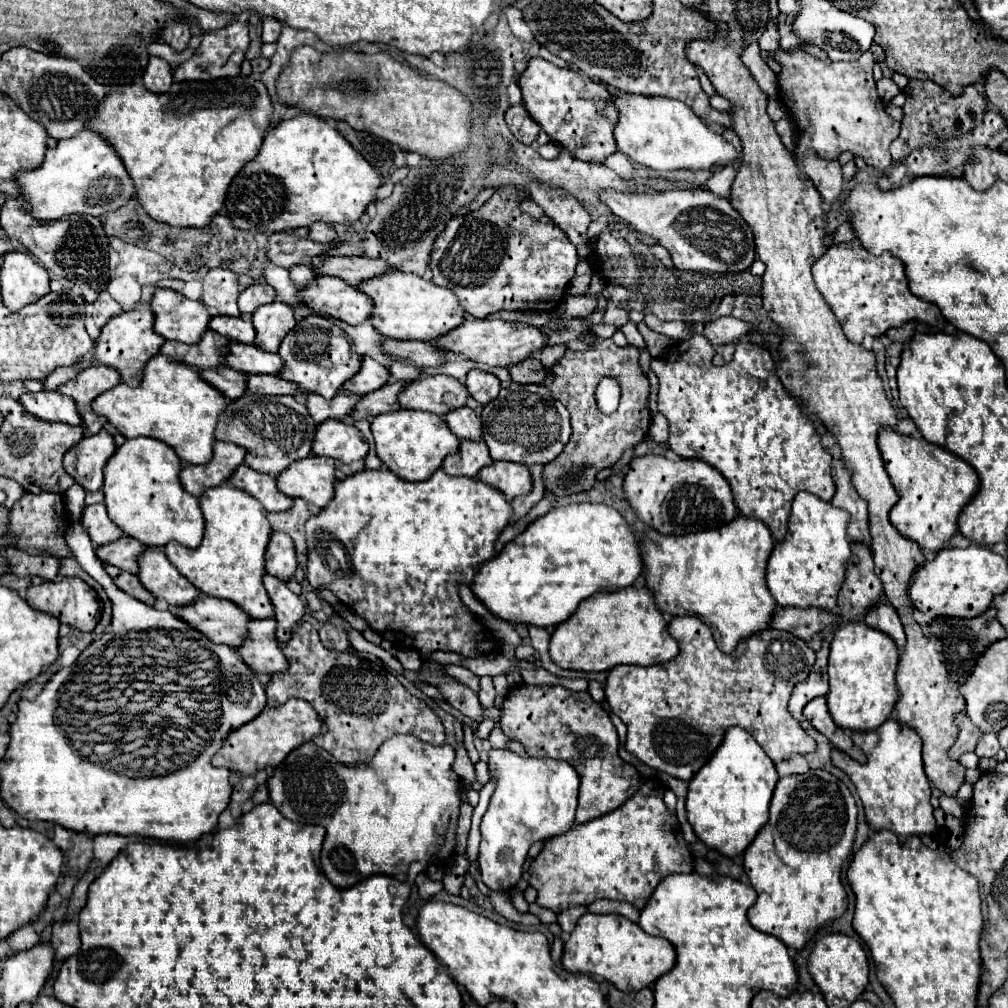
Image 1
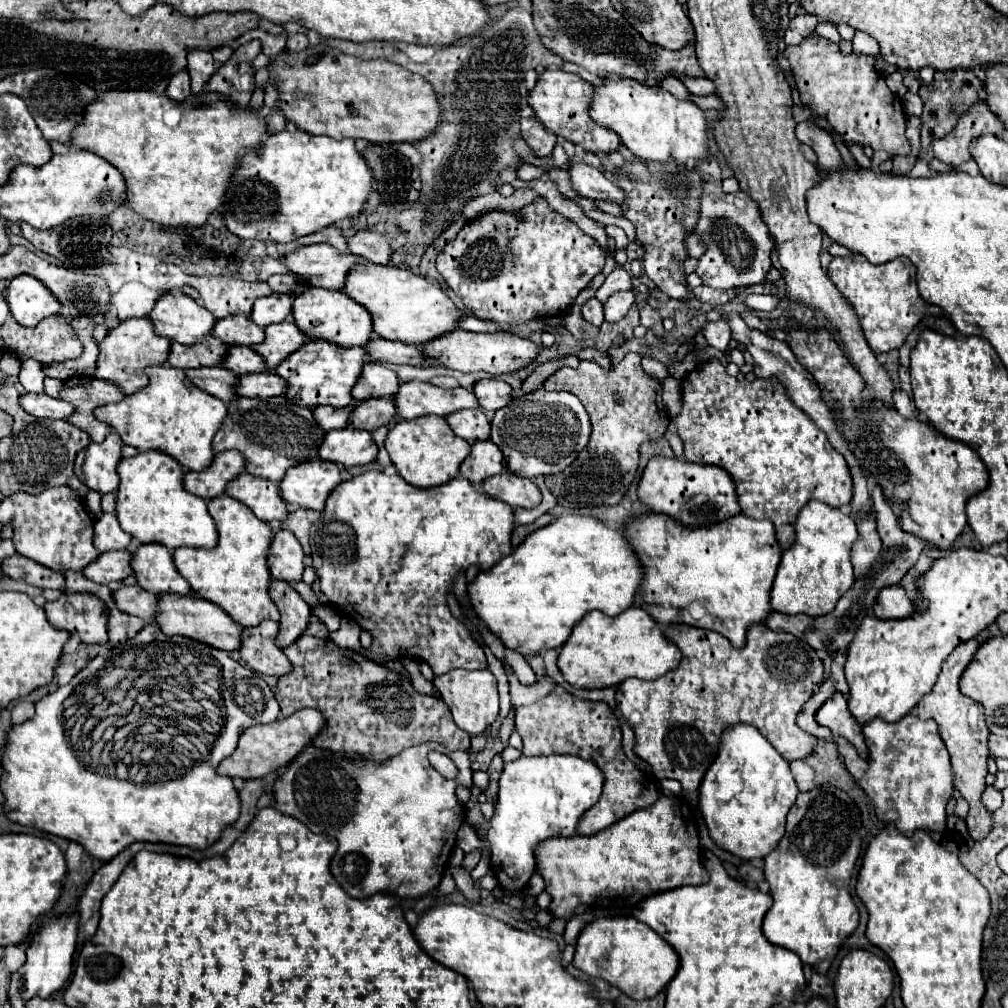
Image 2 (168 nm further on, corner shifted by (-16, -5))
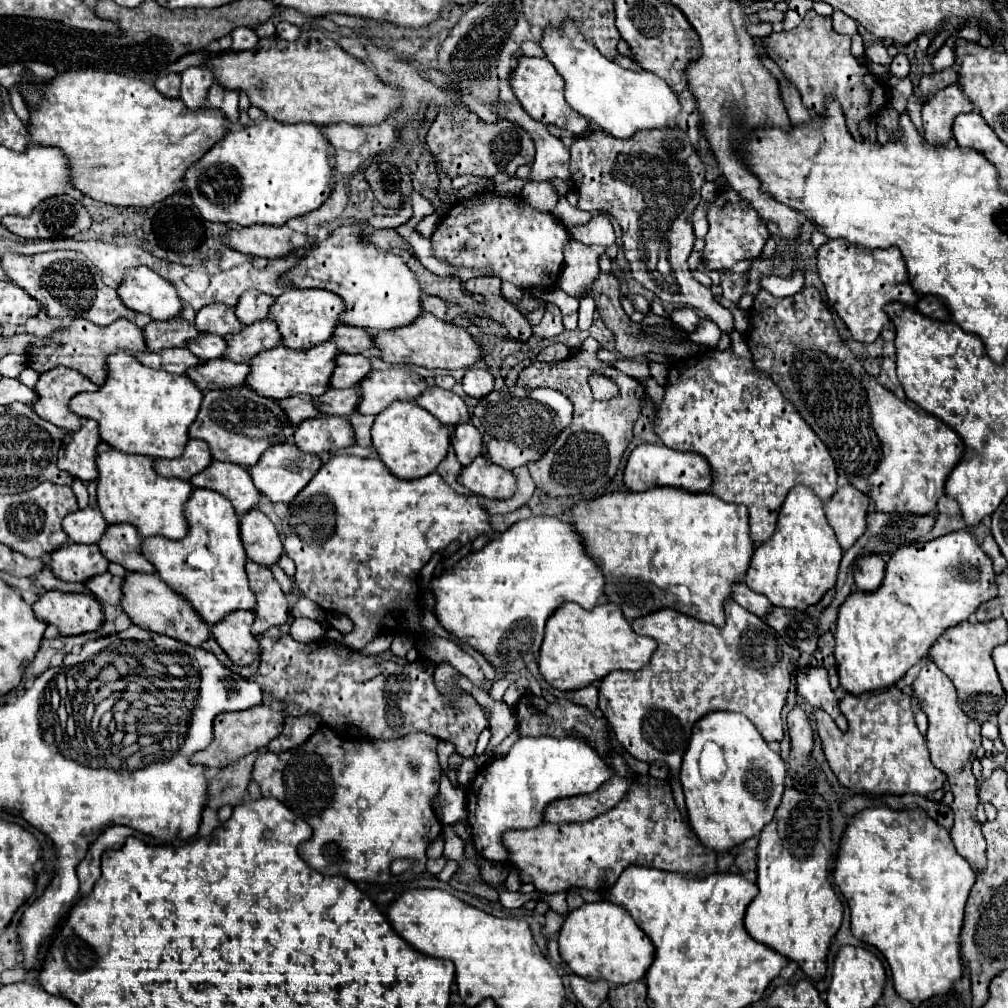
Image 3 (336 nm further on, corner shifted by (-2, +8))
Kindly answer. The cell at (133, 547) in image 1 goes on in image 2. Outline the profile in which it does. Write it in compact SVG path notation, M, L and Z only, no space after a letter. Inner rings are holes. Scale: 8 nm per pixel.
M108 551L104 555L98 555L92 565L84 569L84 575L96 583L108 585L112 581L122 581L124 577L132 575L132 553L130 551Z

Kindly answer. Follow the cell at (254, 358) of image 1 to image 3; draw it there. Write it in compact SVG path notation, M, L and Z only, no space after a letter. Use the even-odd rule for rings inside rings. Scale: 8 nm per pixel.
M198 334L194 340L190 340L190 344L186 344L186 348L200 360L212 360L224 354L226 342L216 334Z

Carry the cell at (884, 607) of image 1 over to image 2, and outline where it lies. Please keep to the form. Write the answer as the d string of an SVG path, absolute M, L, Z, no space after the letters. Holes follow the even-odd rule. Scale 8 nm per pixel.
M900 585L884 587L874 603L878 619L908 619L914 615L914 605Z

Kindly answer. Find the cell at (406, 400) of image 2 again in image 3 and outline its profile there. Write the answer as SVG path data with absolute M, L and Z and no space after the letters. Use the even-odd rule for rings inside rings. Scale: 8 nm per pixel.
M390 368L382 372L372 370L360 382L362 404L358 412L376 416L396 400L416 400L426 388L428 382L406 368Z

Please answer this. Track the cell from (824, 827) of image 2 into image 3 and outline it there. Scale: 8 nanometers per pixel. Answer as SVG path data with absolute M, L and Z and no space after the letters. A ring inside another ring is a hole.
M786 788L782 802L774 814L774 820L764 826L758 846L758 896L750 902L744 918L746 932L760 944L778 950L788 960L796 962L806 976L812 980L822 980L826 974L826 954L832 936L842 924L842 902L836 896L832 884L828 882L828 866L832 860L832 840L830 840L830 810L828 804L818 794L798 792Z

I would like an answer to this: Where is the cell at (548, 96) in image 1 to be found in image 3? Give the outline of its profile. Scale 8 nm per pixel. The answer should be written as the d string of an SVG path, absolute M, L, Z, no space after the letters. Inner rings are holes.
M520 56L518 64L510 76L510 88L522 108L542 124L554 124L558 128L568 130L570 134L586 134L588 120L580 116L570 104L564 100L564 78L556 72L556 68L546 58L528 58Z

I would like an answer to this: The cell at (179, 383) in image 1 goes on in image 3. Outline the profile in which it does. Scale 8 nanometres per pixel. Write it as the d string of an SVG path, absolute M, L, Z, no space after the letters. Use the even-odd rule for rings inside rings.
M116 352L108 356L106 362L108 378L96 392L82 392L74 396L68 402L68 408L80 416L80 418L94 418L98 422L100 438L110 444L114 450L122 450L126 454L144 454L150 458L178 458L184 452L184 446L188 442L188 428L196 420L200 402L202 402L202 390L198 390L192 380L186 380L186 376L180 374L168 374L164 370L154 370L144 364L140 364L132 354L128 352Z

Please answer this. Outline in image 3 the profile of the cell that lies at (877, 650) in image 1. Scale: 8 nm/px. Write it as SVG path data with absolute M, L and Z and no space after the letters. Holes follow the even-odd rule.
M958 530L930 542L896 548L890 554L890 560L886 564L886 576L880 588L874 592L858 592L858 590L852 592L838 612L834 632L836 638L834 656L838 664L840 686L850 694L862 694L894 686L910 670L910 666L920 662L920 658L930 650L930 646L944 630L968 620L980 604L984 604L994 596L996 596L996 582L992 560L984 554L976 538L966 530Z

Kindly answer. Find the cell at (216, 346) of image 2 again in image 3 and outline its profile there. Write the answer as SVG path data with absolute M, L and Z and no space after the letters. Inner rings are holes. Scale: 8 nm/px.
M182 318L166 322L150 322L144 326L144 340L150 352L160 352L164 348L182 348L186 340L196 338L200 332Z

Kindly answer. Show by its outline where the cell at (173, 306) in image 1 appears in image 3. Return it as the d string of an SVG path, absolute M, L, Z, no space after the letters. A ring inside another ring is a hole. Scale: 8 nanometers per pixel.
M146 266L126 270L116 292L126 308L146 314L152 320L170 320L182 310L176 288Z

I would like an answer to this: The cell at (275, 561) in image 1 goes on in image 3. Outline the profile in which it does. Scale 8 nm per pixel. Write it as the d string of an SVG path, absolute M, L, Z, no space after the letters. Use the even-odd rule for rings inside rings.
M252 508L240 516L240 538L248 558L262 566L272 566L282 554L282 542L266 514Z

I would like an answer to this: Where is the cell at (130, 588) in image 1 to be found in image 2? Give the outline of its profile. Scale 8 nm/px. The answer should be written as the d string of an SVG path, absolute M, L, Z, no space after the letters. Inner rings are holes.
M122 585L118 591L114 591L114 601L118 609L128 615L138 615L146 621L156 619L158 597L154 593L148 593L140 585Z

